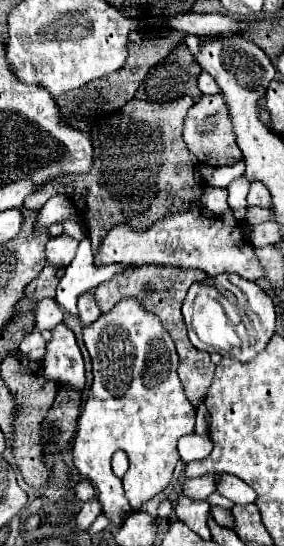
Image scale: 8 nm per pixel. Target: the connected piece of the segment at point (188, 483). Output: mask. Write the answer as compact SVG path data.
M207 474L201 478L185 478L181 490L191 500L207 500L207 496L215 492L215 474Z

